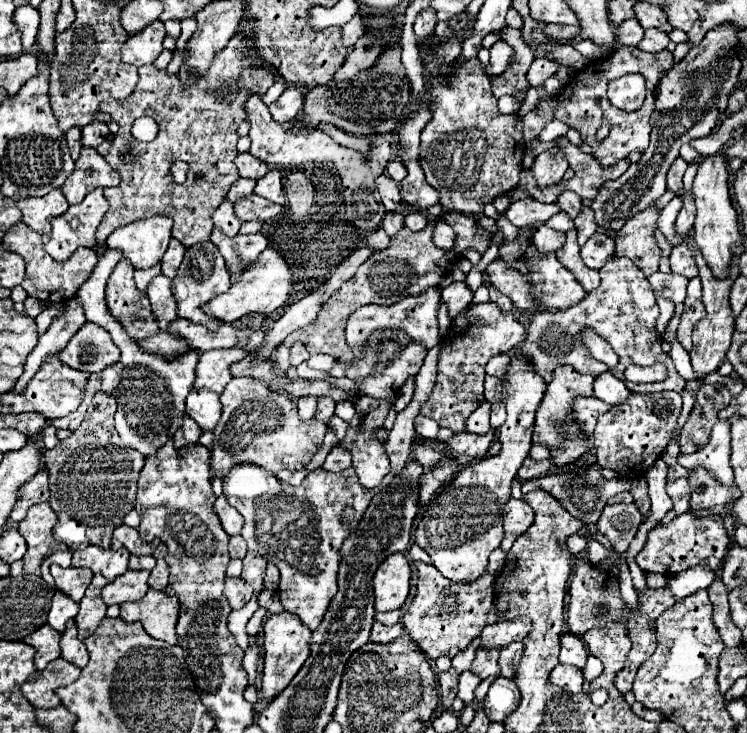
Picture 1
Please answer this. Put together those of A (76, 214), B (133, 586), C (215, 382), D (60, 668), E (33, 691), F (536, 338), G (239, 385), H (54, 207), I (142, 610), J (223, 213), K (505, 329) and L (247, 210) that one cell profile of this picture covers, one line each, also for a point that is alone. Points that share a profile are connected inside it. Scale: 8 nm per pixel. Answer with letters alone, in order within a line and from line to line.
A
B
C
D E
F
G
H
I
J
K
L

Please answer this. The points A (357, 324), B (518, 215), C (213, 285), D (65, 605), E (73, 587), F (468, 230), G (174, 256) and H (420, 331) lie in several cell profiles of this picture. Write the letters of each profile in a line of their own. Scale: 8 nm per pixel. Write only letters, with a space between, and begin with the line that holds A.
A H
B
C
D
E
F
G

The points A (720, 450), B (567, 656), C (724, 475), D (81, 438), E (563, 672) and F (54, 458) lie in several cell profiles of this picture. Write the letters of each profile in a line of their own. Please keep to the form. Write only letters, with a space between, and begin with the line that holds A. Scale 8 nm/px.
A C
B
D F
E

